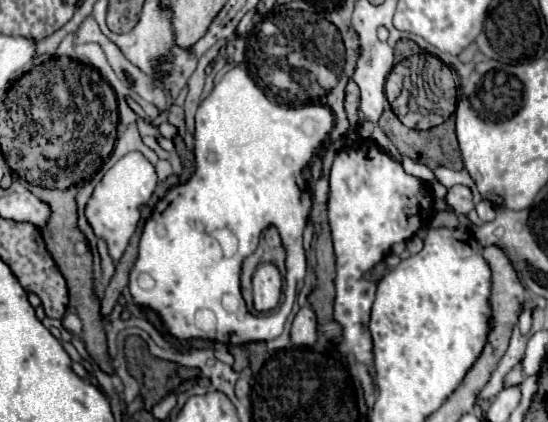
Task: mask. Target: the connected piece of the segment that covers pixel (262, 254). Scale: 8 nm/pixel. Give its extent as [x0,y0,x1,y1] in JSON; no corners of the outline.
[242,228,286,310]

